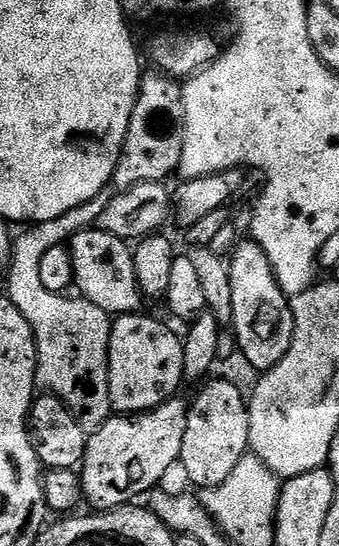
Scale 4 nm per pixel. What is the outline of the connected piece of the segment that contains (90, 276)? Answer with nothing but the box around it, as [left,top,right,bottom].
[67,229,142,317]

